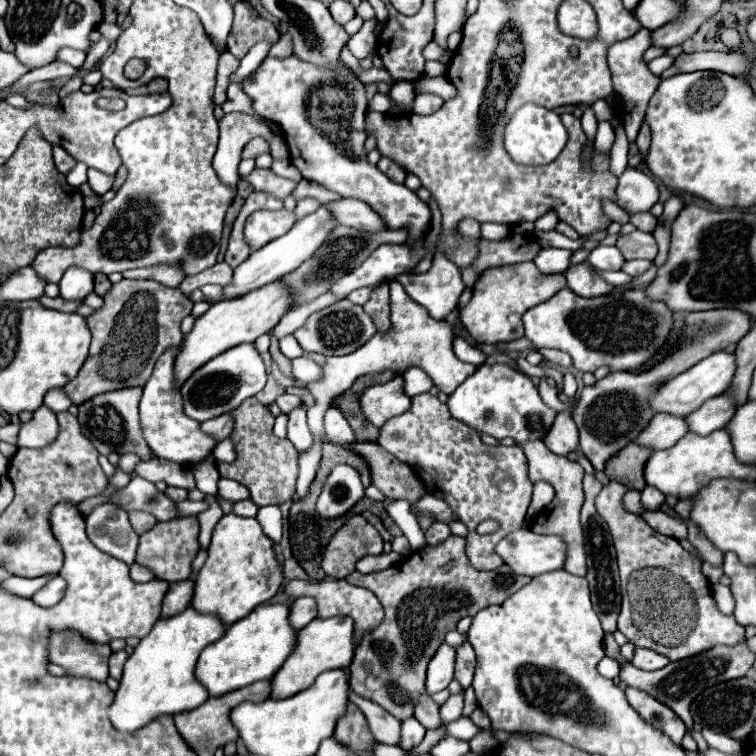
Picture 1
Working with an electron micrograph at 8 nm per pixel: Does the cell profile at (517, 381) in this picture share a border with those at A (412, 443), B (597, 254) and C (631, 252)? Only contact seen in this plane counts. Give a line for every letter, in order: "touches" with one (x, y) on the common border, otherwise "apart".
A: touches (460, 422)
B: apart
C: apart

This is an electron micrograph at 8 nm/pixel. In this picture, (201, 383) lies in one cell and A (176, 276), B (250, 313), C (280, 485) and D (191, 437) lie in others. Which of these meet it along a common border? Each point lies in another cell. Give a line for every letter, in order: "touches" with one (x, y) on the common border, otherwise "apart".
A: apart
B: touches (212, 359)
C: touches (242, 403)
D: touches (183, 410)

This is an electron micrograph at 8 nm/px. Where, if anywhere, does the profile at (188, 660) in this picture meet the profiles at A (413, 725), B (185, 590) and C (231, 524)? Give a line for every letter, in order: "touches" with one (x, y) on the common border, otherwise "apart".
A: apart
B: touches (175, 614)
C: touches (210, 614)

